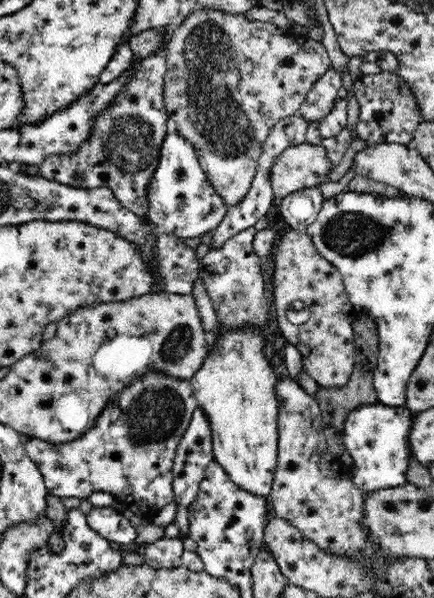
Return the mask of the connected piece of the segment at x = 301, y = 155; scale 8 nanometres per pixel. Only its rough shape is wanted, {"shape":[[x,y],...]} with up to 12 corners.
{"shape":[[321,144],[286,148],[271,170],[274,198],[327,182]]}

